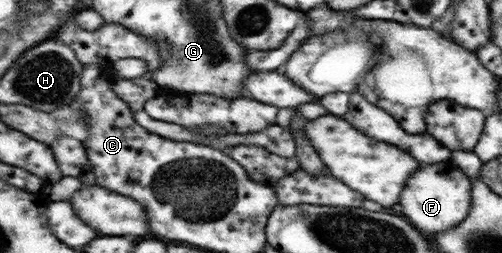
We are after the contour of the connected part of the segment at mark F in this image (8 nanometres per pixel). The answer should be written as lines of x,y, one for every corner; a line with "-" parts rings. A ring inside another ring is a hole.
451,159
440,164
428,164
414,174
410,186
406,186
406,194
402,194
400,206
404,208
404,216
414,222
414,226
424,232
444,232
458,226
470,212
472,206
472,183
469,176

